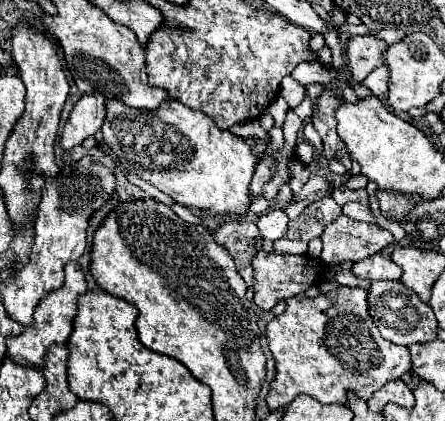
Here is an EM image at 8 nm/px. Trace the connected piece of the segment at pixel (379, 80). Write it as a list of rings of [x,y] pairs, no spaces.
[[[379,66],[375,68],[367,78],[365,78],[365,86],[375,94],[375,96],[385,96],[387,94],[387,82],[389,82],[389,68]]]

